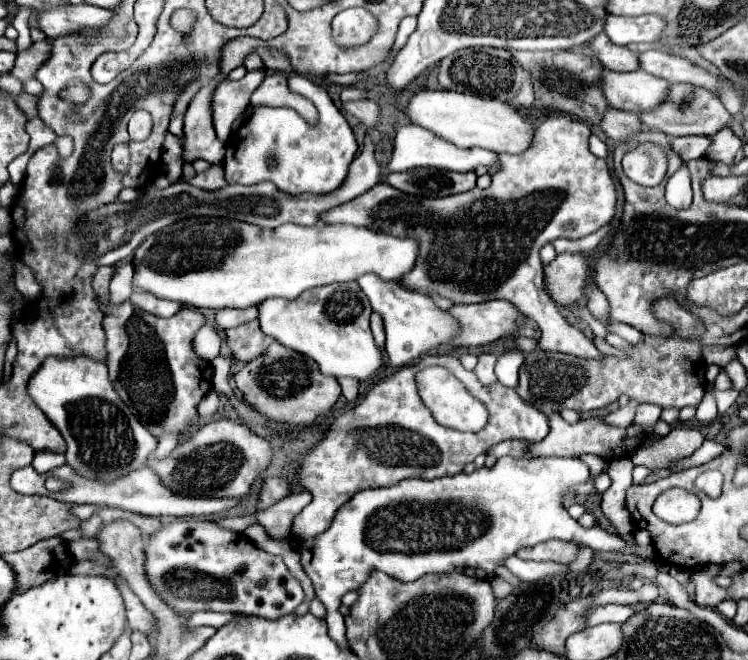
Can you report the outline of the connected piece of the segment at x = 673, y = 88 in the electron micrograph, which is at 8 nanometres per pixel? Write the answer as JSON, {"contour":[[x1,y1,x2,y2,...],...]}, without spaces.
{"contour":[[670,84,670,96,662,104,658,104,654,112,640,112,638,118,648,130,658,130,674,138,674,136,692,136,692,134,714,136,718,130,726,126,730,114,712,92,690,84]]}

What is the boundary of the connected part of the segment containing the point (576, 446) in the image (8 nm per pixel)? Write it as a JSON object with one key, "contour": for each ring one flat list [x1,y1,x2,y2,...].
{"contour":[[554,414,554,416,548,416,548,424,550,424,550,434,542,442,530,444,528,456,578,456,582,452,590,452,604,458,606,462,612,462,610,458,630,458,646,436,666,436,672,430,672,426,666,424,664,420,658,420,650,428,640,426,640,424,632,424,630,428,618,428,618,426,606,424,602,416,582,418,576,424,568,424,566,420,560,418,560,414]]}

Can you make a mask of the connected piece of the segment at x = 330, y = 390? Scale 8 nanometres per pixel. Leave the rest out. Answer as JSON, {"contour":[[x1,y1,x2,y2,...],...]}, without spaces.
{"contour":[[272,342,270,348,248,362,238,374,234,374,236,388,244,394,258,412,268,418,292,426,312,424,320,414,326,414,340,396,338,380,332,376,322,376,318,364,308,356,288,350,278,342]]}

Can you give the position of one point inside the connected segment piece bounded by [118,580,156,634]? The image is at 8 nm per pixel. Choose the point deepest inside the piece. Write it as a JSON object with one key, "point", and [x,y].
{"point":[139,618]}

